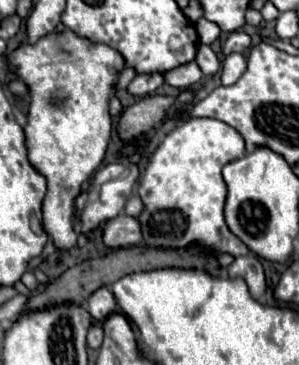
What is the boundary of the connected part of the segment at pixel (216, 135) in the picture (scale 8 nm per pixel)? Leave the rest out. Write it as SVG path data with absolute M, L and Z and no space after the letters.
M191 118L173 128L151 154L139 180L139 196L145 204L145 210L139 216L143 230L141 244L157 248L185 248L189 244L201 244L217 252L247 254L249 248L229 232L223 218L227 184L221 174L229 160L243 154L243 136L221 120Z

